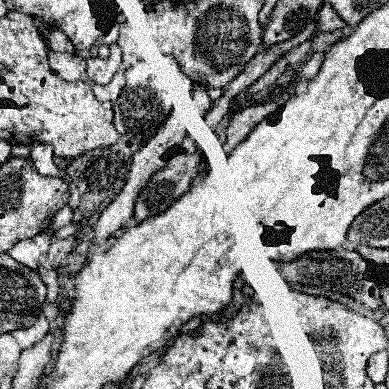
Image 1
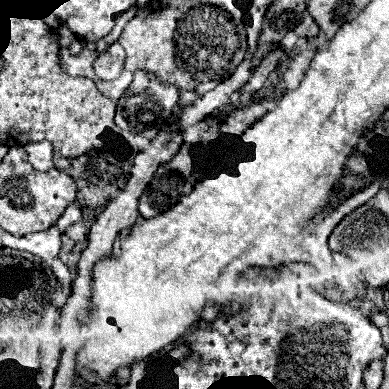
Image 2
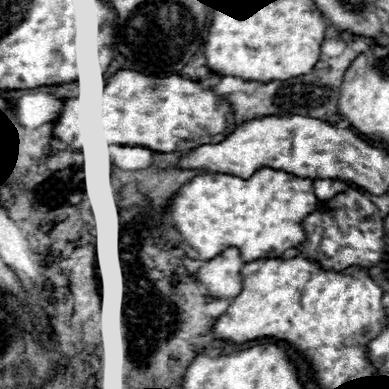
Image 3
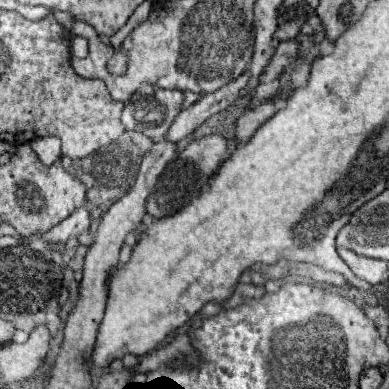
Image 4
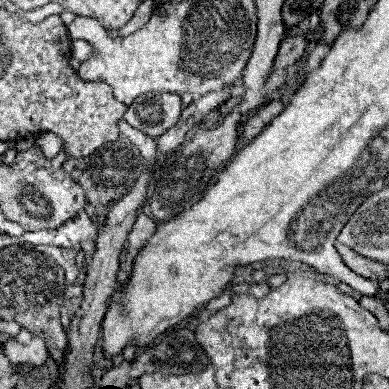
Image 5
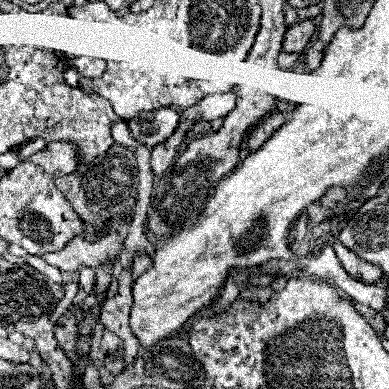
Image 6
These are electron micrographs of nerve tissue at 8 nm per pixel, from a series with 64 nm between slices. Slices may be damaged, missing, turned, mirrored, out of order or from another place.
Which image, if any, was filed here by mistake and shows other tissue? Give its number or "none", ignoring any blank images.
3

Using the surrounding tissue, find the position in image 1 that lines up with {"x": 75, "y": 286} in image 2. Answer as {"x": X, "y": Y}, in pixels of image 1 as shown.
{"x": 67, "y": 292}

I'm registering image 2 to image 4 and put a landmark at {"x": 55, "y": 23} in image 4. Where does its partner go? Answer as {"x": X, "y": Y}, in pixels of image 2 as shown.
{"x": 48, "y": 24}

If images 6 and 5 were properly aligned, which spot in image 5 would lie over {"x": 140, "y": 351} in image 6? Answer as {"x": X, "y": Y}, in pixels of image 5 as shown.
{"x": 144, "y": 336}

